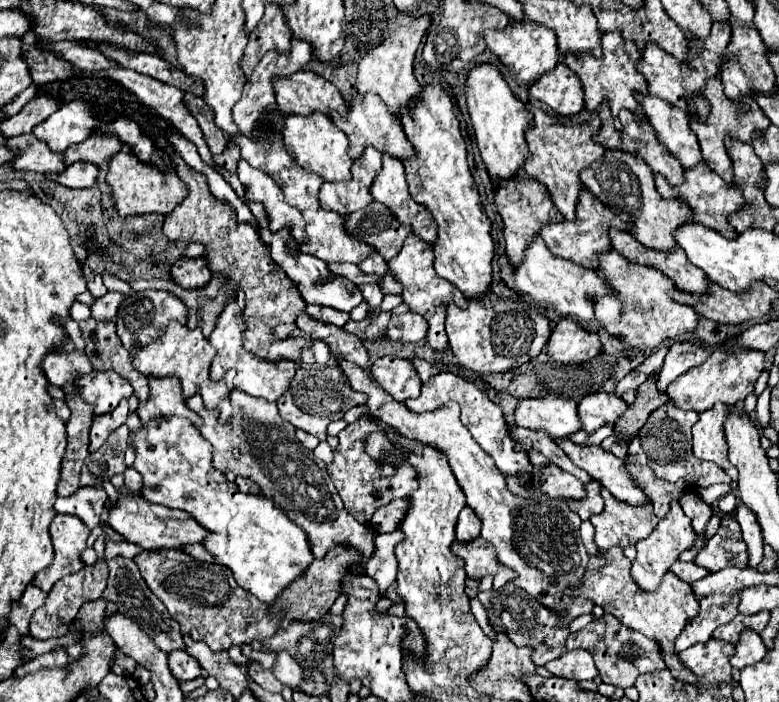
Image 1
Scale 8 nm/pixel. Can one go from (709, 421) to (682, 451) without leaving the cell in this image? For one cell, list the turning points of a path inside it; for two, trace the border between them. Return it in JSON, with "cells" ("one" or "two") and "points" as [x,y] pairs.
{"cells":"two","points":[[699,414],[698,422],[694,425],[694,427],[692,427],[693,454],[698,459],[716,463],[716,465],[724,469],[724,471],[731,473]]}

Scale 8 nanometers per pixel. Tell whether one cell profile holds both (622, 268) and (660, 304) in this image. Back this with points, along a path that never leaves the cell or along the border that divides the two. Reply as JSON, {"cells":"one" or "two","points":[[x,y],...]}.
{"cells":"one","points":[[639,291]]}

